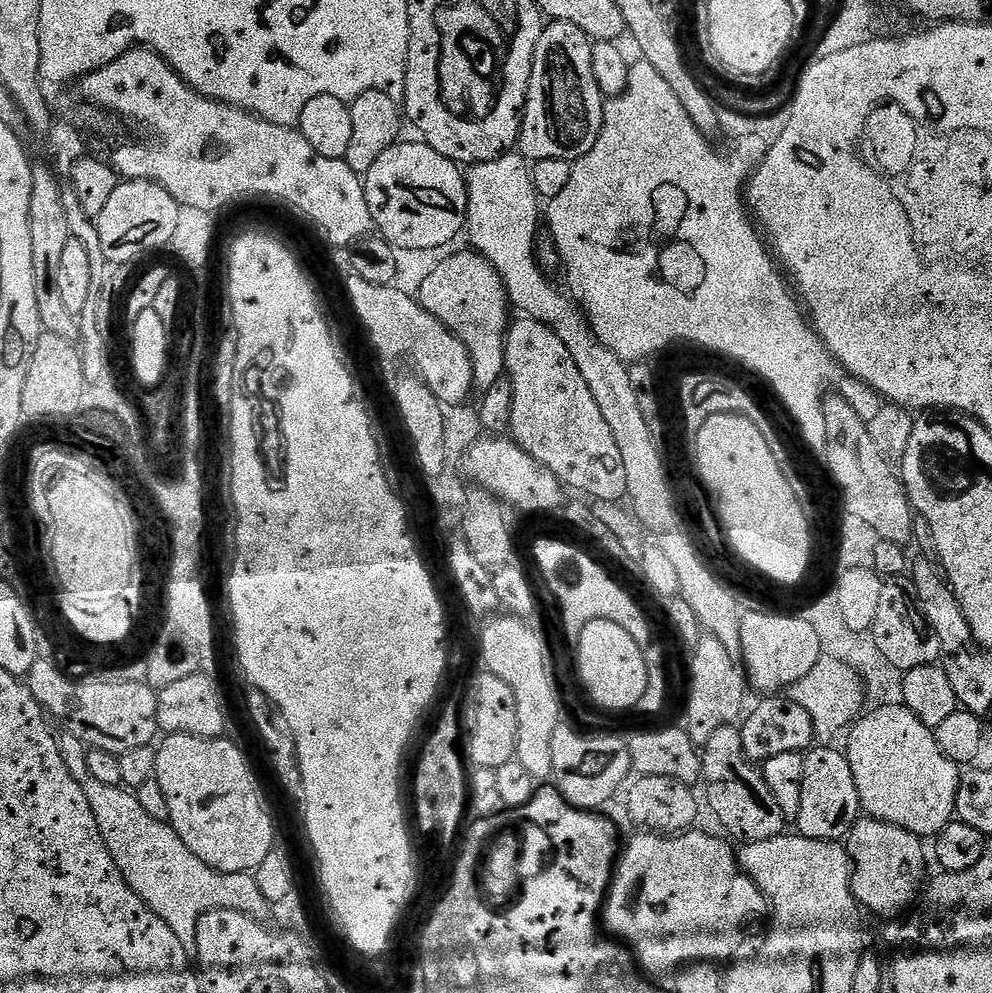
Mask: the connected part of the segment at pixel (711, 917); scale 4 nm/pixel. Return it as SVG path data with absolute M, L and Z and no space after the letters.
M689 830L679 834L657 834L654 832L645 831L644 836L636 836L628 844L628 849L623 849L622 855L619 857L618 863L614 869L612 883L608 890L606 903L602 908L602 920L608 923L608 928L613 937L619 938L621 941L627 942L630 945L631 951L634 953L635 959L638 961L639 967L645 973L653 974L652 972L670 972L675 973L677 970L689 965L692 961L713 961L721 962L720 960L731 961L736 951L740 948L740 931L747 926L748 920L752 920L760 911L765 911L766 896L759 884L755 880L751 880L744 869L740 866L737 853L732 852L732 848L727 844L727 839L719 840L716 836L711 836L708 832L696 832L697 830Z

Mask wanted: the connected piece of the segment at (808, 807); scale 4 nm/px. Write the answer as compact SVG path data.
M832 746L813 747L805 755L804 769L802 770L802 806L798 806L798 814L794 821L795 831L799 835L811 840L843 841L862 816L860 799L858 798L858 786L854 786L854 770L850 770L850 762L843 751Z

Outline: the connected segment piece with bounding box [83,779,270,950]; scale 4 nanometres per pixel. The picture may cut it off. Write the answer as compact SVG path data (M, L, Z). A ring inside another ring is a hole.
M90 779L83 781L83 786L86 798L90 802L90 810L94 810L94 822L98 822L98 830L118 870L124 875L129 886L139 894L142 902L146 902L146 906L150 906L150 910L154 910L154 914L158 914L158 918L162 918L162 922L166 922L166 926L170 926L170 930L178 934L185 948L195 949L198 922L206 912L213 912L215 908L229 908L235 912L244 912L253 920L269 919L270 902L262 894L262 890L258 890L258 882L250 878L249 873L226 874L215 872L210 866L206 866L202 858L190 854L186 842L178 838L171 824L150 818L150 814L142 810L138 798L129 789L123 786L119 788L105 786L102 782L94 782Z

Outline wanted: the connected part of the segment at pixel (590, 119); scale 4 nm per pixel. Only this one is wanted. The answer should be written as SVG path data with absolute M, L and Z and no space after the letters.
M554 20L545 23L542 38L538 38L538 46L534 50L528 100L524 103L524 114L520 122L519 155L532 162L542 158L562 158L575 162L590 154L602 130L606 103L606 97L600 92L594 78L592 46L593 41L589 40L587 34L570 22Z

